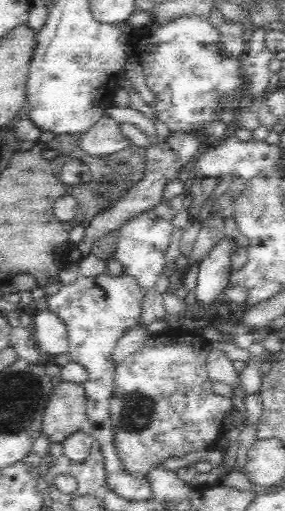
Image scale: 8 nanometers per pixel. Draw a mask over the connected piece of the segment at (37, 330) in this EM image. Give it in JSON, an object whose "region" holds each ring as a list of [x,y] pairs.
{"region":[[[50,310],[32,316],[31,333],[35,347],[46,356],[60,356],[67,352],[67,330],[63,322]]]}

